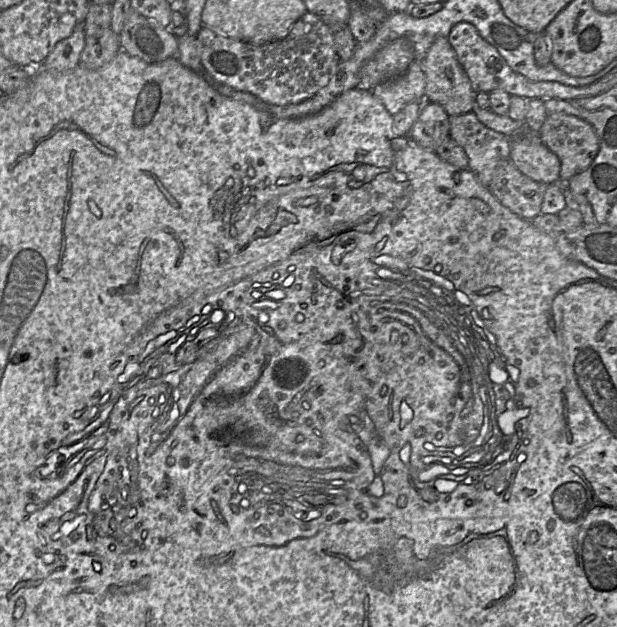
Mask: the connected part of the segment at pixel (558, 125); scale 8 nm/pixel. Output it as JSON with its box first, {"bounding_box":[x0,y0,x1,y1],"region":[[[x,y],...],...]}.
{"bounding_box":[538,113,599,181],"region":[[[565,113],[547,114],[538,132],[540,141],[560,160],[560,180],[568,181],[587,169],[599,151],[599,139],[594,127],[587,121]]]}

